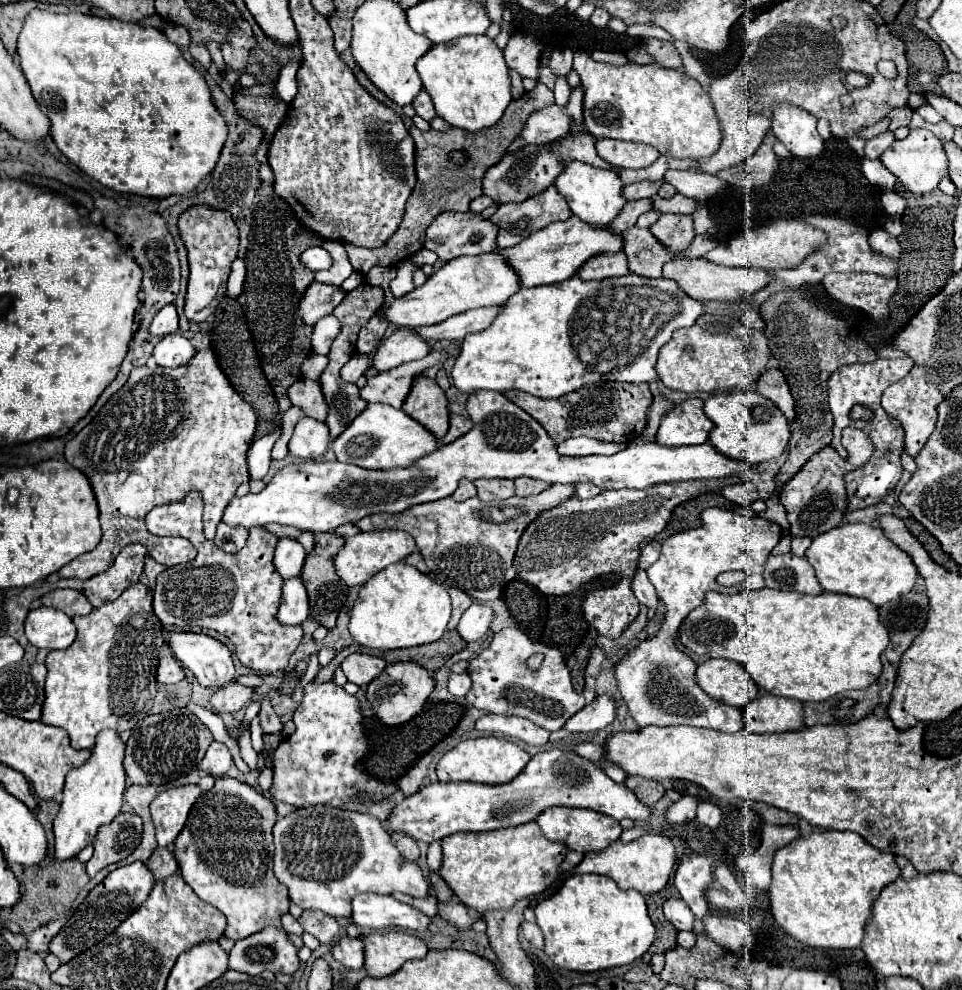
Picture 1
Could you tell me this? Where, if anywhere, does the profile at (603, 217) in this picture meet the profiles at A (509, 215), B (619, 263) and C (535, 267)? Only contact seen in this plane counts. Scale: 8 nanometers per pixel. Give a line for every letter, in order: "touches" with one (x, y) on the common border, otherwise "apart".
A: touches (564, 197)
B: apart
C: touches (588, 223)

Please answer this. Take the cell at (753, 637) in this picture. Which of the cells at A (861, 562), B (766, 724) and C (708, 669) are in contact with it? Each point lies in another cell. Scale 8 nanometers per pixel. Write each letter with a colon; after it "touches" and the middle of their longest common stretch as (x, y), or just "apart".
A: touches (852, 595)
B: touches (784, 696)
C: touches (742, 666)

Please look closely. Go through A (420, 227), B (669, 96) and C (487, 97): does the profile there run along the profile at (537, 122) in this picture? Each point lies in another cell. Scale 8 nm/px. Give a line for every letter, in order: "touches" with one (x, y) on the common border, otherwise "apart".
A: touches (526, 121)
B: touches (583, 102)
C: apart

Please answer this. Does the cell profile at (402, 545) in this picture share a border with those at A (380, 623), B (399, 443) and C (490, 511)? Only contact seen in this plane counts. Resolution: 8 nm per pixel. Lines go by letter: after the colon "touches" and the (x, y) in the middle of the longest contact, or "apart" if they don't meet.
A: touches (381, 569)
B: apart
C: touches (394, 528)

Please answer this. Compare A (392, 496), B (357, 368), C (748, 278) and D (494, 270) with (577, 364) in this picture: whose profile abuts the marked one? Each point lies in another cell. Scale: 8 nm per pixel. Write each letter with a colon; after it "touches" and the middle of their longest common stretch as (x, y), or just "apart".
A: touches (486, 389)
B: apart
C: touches (683, 289)
D: touches (512, 295)

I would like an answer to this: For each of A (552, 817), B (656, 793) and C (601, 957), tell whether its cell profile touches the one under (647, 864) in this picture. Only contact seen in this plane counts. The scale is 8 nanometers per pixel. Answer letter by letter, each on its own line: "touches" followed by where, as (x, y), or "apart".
A: touches (603, 848)
B: apart
C: touches (611, 879)

